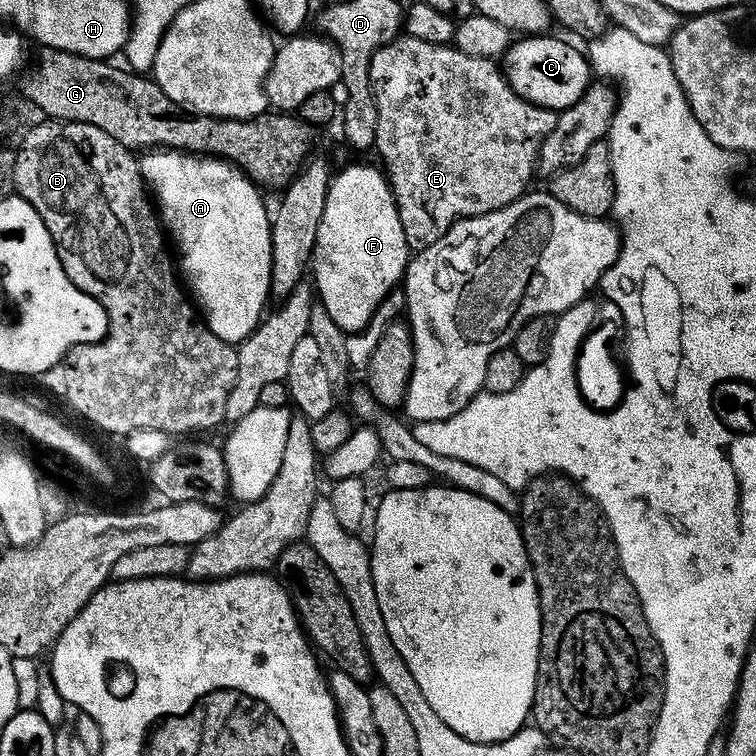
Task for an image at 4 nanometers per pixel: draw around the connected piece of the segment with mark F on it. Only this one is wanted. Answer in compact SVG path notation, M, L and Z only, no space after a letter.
M356 164L353 168L342 169L341 172L339 169L333 175L332 185L329 186L328 193L326 194L326 210L322 210L322 223L318 226L318 238L312 251L310 276L313 276L311 279L314 281L315 295L318 297L319 303L326 306L326 314L330 314L330 318L334 318L334 322L338 322L338 326L342 331L349 334L363 332L364 327L369 324L372 316L378 310L380 303L403 281L404 271L408 268L410 259L410 249L406 242L406 234L402 230L402 218L398 214L396 199L392 196L392 187L388 185L387 175L379 167L376 168L371 168L368 164Z

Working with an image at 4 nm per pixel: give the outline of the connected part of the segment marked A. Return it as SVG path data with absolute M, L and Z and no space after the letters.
M148 150L139 157L139 161L140 174L144 177L145 185L150 189L151 195L158 205L163 227L170 233L171 239L172 236L176 239L176 248L180 251L178 268L190 292L190 287L192 287L193 293L191 292L191 295L202 313L204 323L220 340L225 340L225 342L233 346L239 345L241 340L246 339L262 323L262 317L266 312L264 303L270 300L272 291L272 221L270 219L270 208L264 205L264 200L260 197L262 195L261 189L253 184L251 178L242 169L237 168L236 165L228 163L227 160L218 160L210 156L194 156L191 152L179 150Z

